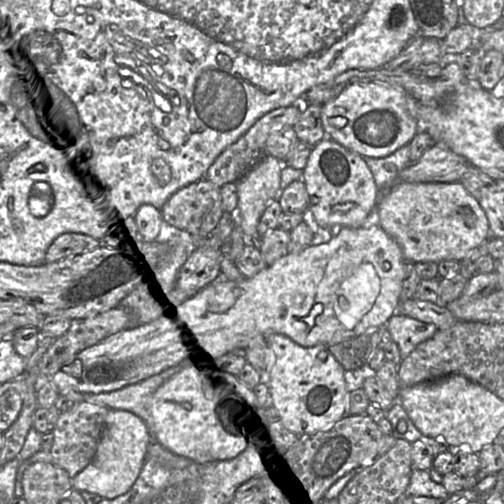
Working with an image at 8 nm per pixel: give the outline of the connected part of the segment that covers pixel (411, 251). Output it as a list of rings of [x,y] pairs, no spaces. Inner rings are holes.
[[[396,182],[377,204],[379,225],[401,247],[406,261],[461,261],[490,236],[487,216],[478,200],[459,182]]]

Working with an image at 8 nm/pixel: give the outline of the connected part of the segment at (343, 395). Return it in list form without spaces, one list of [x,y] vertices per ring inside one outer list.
[[[270,334],[267,344],[272,352],[274,364],[269,374],[272,400],[279,411],[281,421],[299,437],[306,437],[318,431],[329,429],[349,412],[350,393],[346,388],[344,368],[329,351],[328,346],[318,344],[303,347],[283,334]]]

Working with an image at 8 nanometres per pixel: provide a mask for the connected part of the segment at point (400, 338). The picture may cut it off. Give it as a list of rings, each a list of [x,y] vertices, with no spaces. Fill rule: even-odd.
[[[398,312],[392,315],[385,327],[389,330],[392,341],[398,345],[401,359],[406,358],[418,344],[431,338],[438,330],[434,324]]]

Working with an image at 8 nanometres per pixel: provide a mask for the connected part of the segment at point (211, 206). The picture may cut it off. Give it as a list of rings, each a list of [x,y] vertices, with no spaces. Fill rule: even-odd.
[[[203,178],[178,190],[160,210],[164,222],[171,226],[187,231],[188,233],[205,234],[211,232],[217,227],[224,214],[221,187]]]

